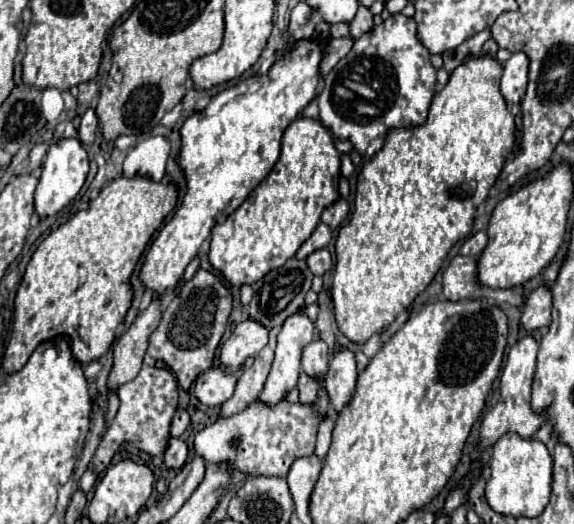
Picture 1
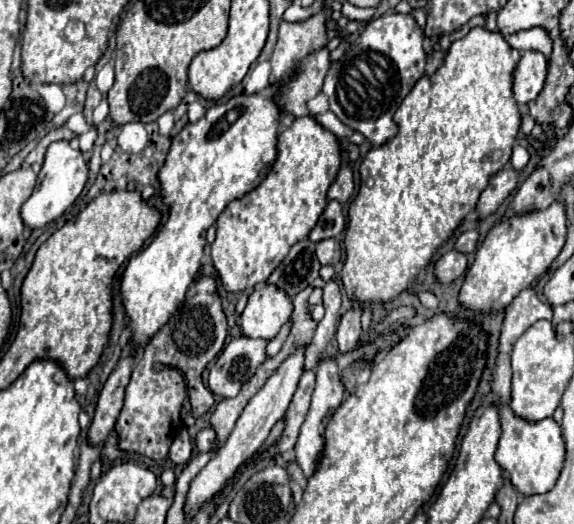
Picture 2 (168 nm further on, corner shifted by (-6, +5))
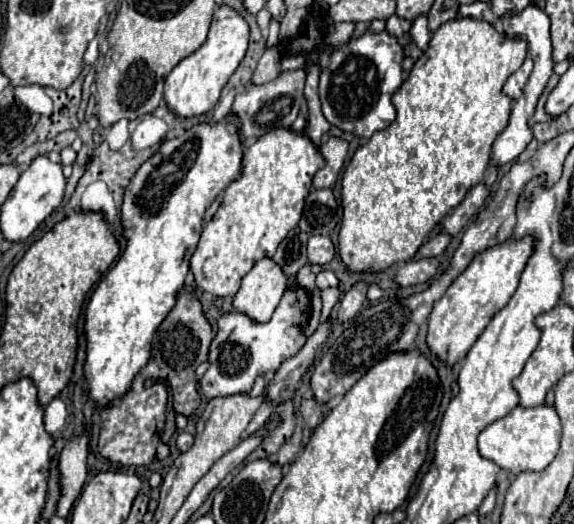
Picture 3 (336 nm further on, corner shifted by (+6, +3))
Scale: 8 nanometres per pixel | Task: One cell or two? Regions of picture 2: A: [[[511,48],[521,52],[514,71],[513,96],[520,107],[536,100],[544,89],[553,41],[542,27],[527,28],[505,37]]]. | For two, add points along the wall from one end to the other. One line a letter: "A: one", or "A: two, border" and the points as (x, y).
A: two, border (521, 53), (526, 50), (536, 50), (547, 61)

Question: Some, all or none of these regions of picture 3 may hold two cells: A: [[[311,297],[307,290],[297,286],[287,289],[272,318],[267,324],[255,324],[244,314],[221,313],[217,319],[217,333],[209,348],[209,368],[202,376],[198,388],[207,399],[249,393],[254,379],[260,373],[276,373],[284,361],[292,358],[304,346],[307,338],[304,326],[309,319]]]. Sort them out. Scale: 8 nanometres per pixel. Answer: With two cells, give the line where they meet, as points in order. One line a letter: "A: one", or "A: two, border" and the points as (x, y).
A: one

